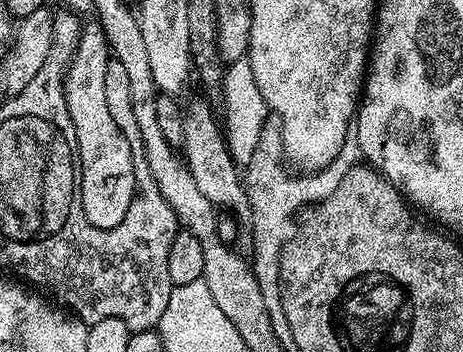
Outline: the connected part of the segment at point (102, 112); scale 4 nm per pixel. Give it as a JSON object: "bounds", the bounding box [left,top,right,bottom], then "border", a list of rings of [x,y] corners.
{"bounds":[63,24,135,230],"border":[[[97,24],[84,25],[79,31],[75,55],[63,76],[65,104],[69,108],[69,120],[77,132],[79,149],[79,187],[81,208],[87,222],[102,230],[117,228],[129,212],[129,204],[135,195],[135,169],[129,140],[117,128],[117,120],[109,108],[105,92],[105,76],[109,61],[109,47],[105,32]]]}

